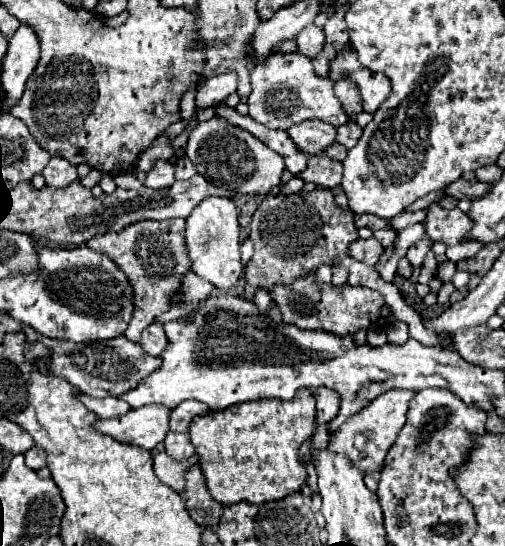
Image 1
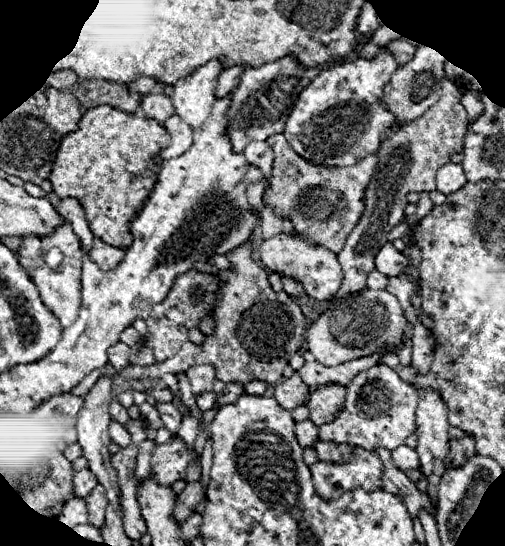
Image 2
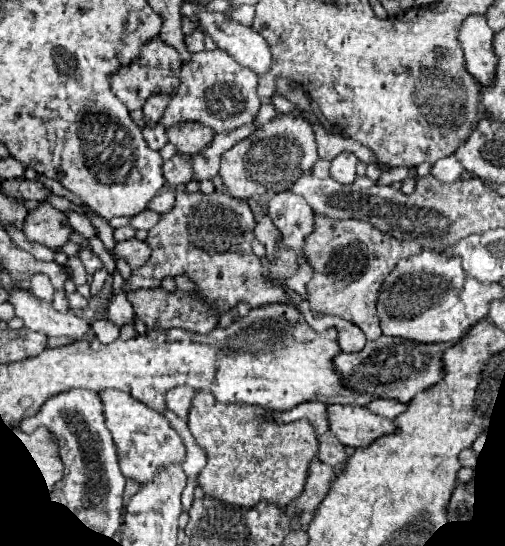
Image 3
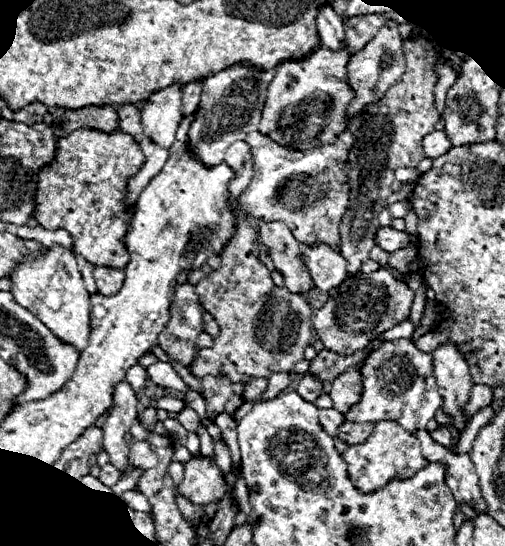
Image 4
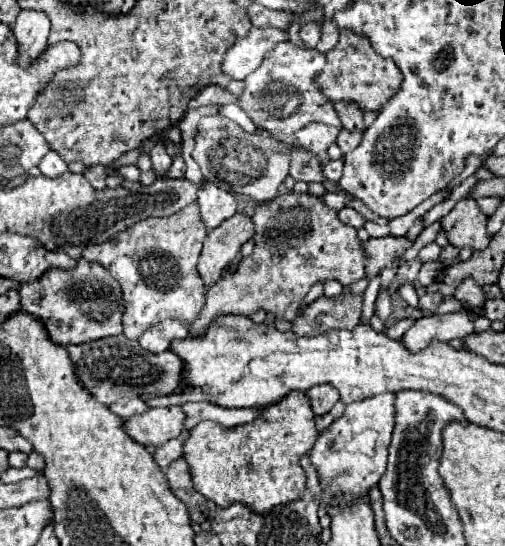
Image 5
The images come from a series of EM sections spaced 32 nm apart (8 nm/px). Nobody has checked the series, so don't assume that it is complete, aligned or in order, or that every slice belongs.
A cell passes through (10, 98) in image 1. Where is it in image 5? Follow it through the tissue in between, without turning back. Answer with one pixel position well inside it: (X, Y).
(32, 28)

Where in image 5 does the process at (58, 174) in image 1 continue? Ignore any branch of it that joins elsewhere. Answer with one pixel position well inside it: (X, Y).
(52, 165)

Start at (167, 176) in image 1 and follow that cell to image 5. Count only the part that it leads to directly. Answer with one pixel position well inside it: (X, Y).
(161, 160)

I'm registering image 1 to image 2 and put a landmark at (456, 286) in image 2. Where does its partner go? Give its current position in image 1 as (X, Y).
(142, 102)

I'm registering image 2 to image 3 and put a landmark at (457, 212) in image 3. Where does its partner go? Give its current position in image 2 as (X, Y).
(424, 145)

